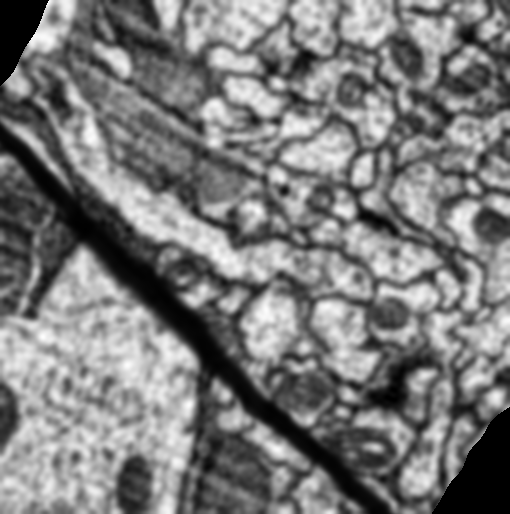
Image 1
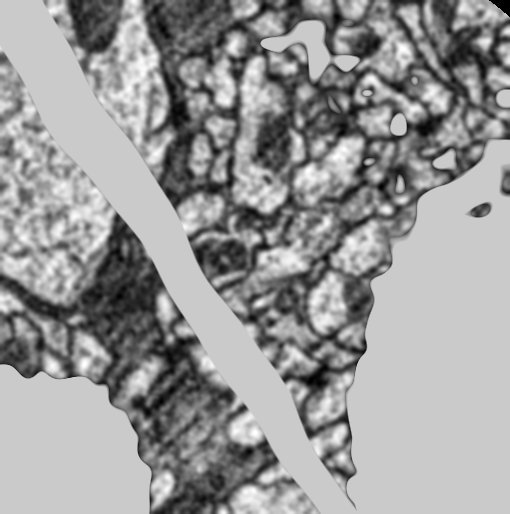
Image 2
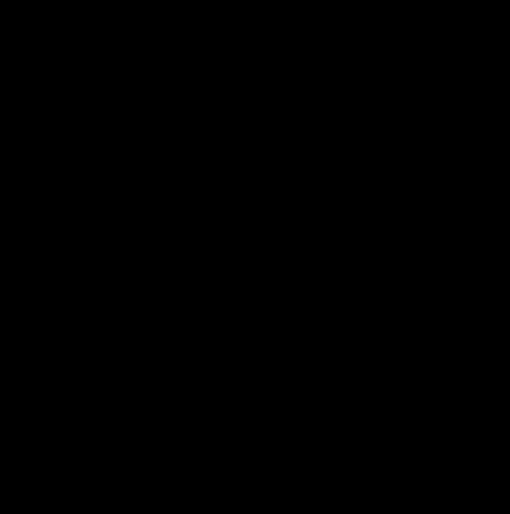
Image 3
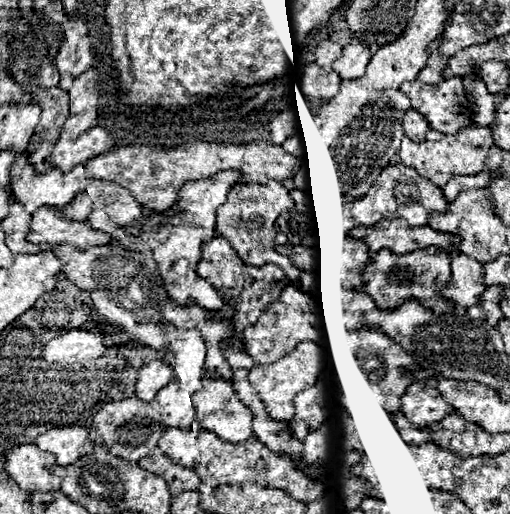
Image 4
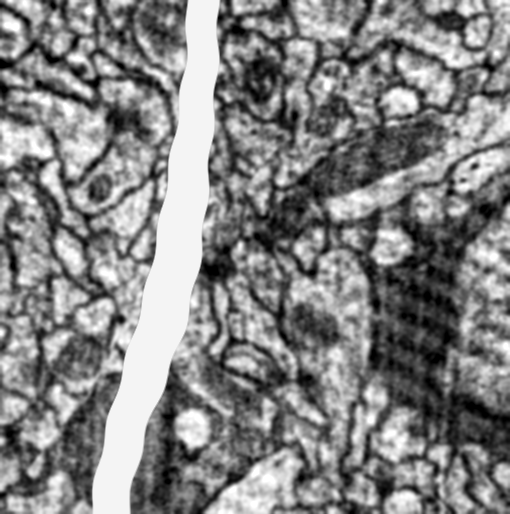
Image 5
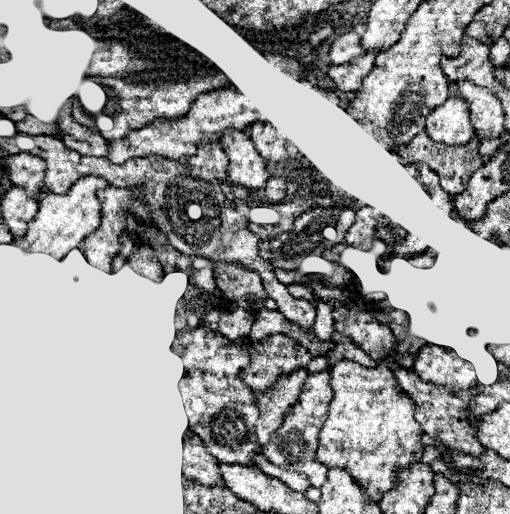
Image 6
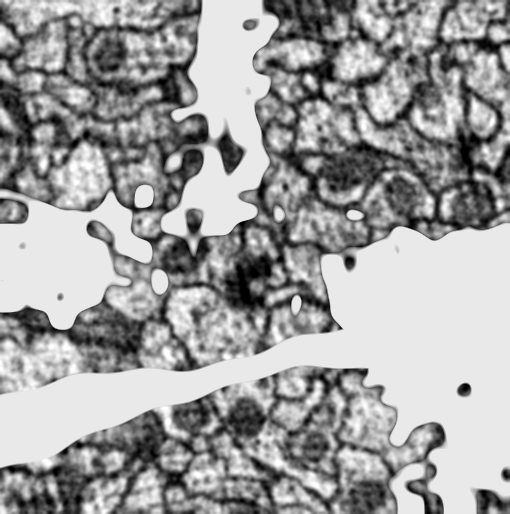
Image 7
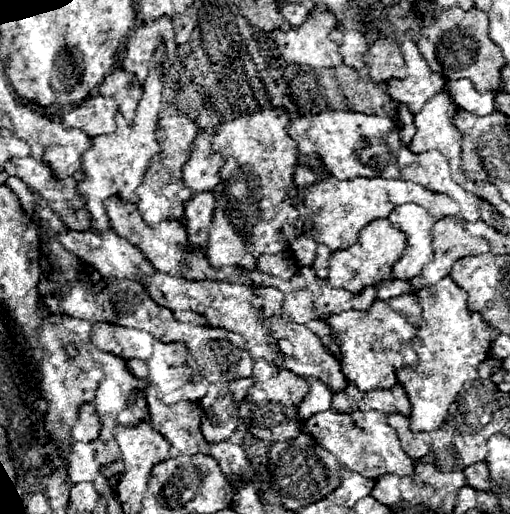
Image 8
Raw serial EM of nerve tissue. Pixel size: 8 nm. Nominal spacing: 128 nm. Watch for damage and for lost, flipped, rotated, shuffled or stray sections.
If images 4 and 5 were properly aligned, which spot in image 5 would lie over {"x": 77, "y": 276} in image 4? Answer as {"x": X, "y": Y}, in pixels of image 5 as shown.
{"x": 258, "y": 445}

